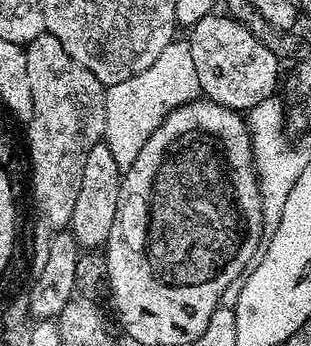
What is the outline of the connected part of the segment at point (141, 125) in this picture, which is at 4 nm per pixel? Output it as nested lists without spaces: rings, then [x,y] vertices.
[[[173,39],[162,54],[158,54],[158,62],[142,70],[142,74],[134,74],[134,78],[126,78],[126,82],[107,85],[106,126],[103,143],[110,146],[114,153],[114,162],[122,170],[129,168],[138,158],[138,150],[146,146],[146,138],[158,130],[162,121],[174,109],[201,95],[198,73],[194,70],[194,58],[190,58],[190,46],[183,39]]]

